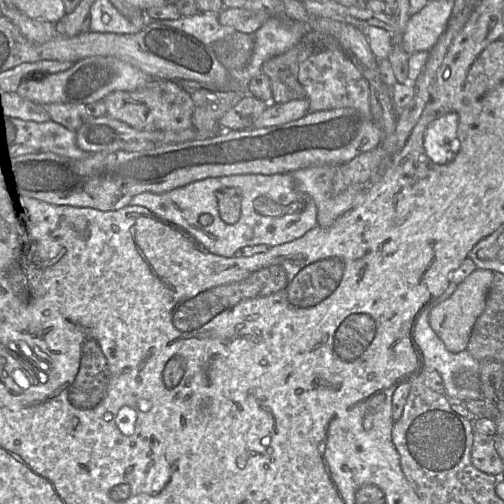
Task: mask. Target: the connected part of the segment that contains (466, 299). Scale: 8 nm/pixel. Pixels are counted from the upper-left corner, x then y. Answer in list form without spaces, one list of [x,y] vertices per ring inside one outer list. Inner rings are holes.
[[[476,268],[460,283],[453,294],[435,305],[429,313],[429,323],[446,349],[452,353],[467,350],[473,326],[486,308],[486,299],[493,281],[494,272]]]

